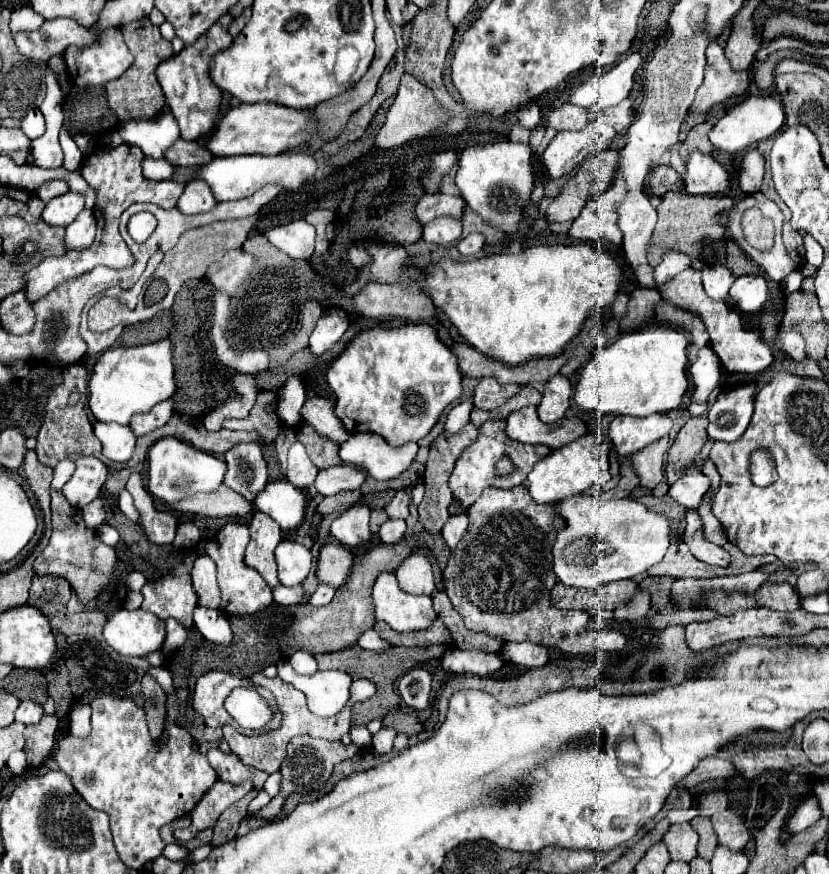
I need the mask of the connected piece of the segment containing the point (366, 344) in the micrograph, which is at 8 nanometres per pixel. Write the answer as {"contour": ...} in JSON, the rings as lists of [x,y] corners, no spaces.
{"contour":[[[427,323],[399,329],[365,329],[333,361],[327,383],[337,403],[335,413],[351,433],[379,433],[391,445],[419,441],[439,421],[447,405],[463,395],[457,357]]]}

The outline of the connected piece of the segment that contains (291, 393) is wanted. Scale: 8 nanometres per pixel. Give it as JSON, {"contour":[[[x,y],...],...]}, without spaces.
{"contour":[[[293,375],[279,391],[279,403],[277,403],[277,415],[287,427],[299,425],[299,413],[305,403],[305,391],[299,375]]]}

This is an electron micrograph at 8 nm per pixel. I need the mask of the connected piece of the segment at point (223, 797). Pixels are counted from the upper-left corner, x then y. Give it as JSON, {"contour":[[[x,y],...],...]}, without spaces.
{"contour":[[[215,781],[215,785],[203,795],[203,799],[193,807],[191,825],[189,831],[197,835],[199,831],[213,827],[219,815],[231,807],[235,801],[239,801],[243,795],[247,795],[253,789],[251,781],[245,781],[243,785],[231,785],[227,781]]]}

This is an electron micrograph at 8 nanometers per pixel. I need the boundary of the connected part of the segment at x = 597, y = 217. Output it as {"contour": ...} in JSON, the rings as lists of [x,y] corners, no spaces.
{"contour":[[[615,177],[611,187],[605,191],[603,199],[593,199],[585,205],[585,209],[581,211],[581,215],[573,221],[569,235],[573,239],[589,239],[589,241],[609,241],[613,245],[621,243],[621,231],[617,227],[617,209],[619,209],[619,201],[627,195],[627,185],[623,185],[623,177]]]}

